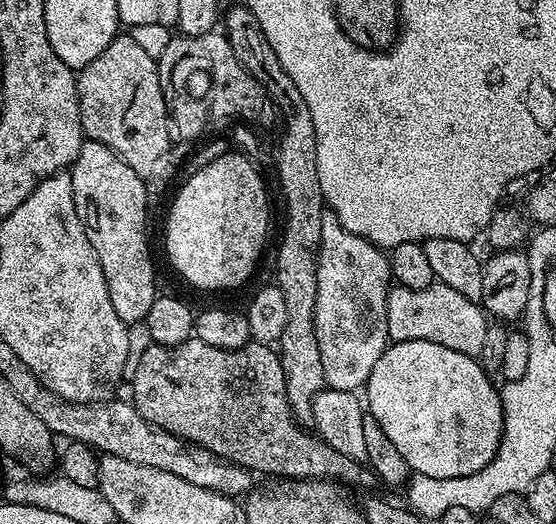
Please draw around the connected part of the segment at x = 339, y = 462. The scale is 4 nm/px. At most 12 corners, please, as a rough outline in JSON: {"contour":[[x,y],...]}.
{"contour":[[148,344],[156,429],[271,479],[371,489],[291,414],[270,345]]}

